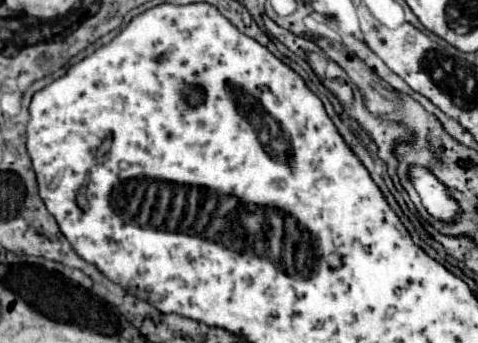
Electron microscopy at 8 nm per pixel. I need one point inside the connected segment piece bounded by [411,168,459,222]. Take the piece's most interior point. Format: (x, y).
(433, 195)

